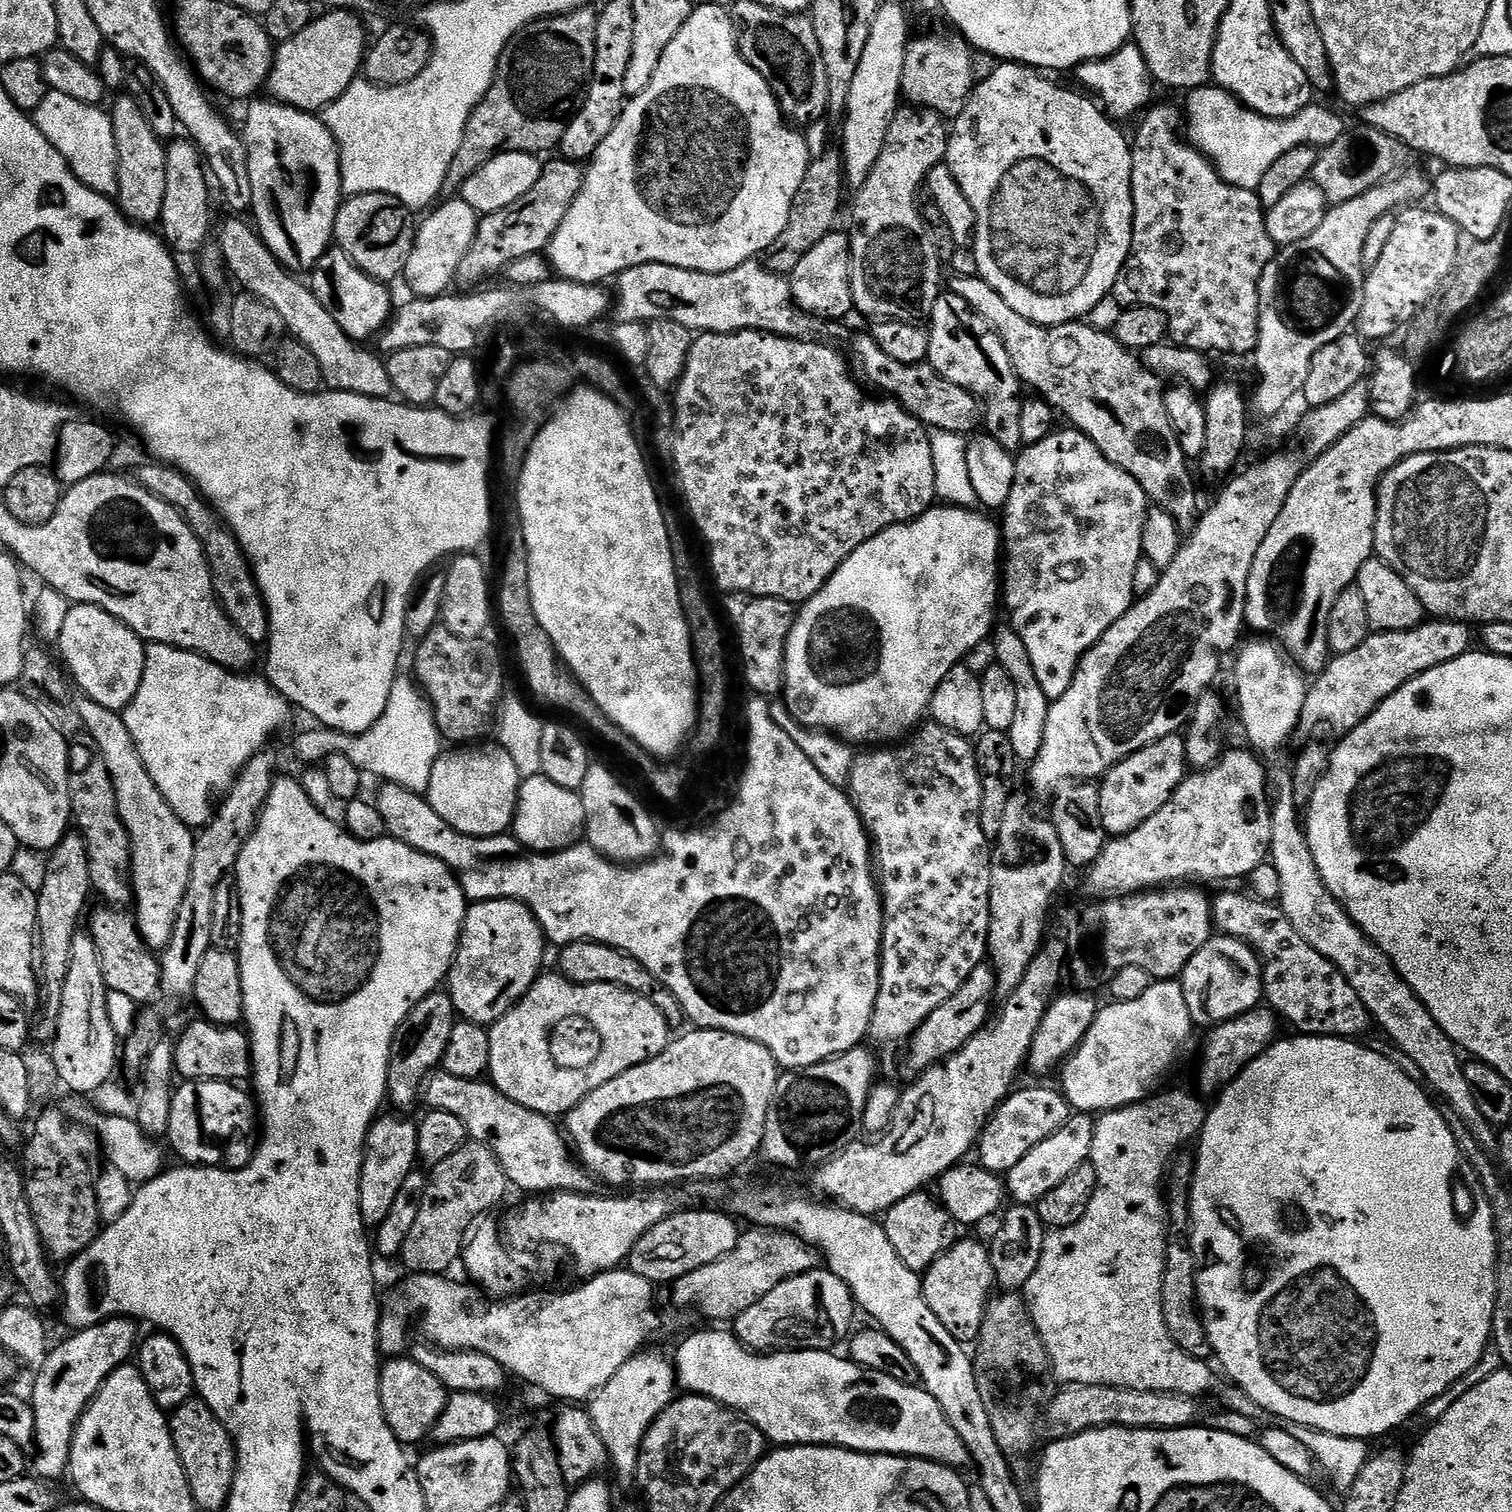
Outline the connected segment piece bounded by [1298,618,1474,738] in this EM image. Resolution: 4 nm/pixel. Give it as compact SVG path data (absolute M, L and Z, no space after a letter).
M1429 619L1410 630L1397 632L1373 631L1350 654L1332 656L1324 665L1323 672L1311 681L1306 702L1300 715L1299 735L1312 738L1319 728L1333 732L1336 738L1343 738L1348 733L1366 722L1390 694L1394 694L1406 682L1434 666L1454 662L1454 658L1465 656L1474 644L1474 632L1469 625L1455 620Z

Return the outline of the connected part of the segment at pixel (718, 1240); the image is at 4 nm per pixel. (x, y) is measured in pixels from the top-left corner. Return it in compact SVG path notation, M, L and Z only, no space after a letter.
M704 1208L697 1212L680 1211L673 1211L671 1216L658 1222L658 1226L642 1234L627 1258L630 1271L646 1278L654 1286L671 1285L702 1266L710 1266L710 1262L718 1262L718 1258L726 1258L726 1254L738 1246L742 1228L735 1224L737 1221L727 1211L707 1212Z

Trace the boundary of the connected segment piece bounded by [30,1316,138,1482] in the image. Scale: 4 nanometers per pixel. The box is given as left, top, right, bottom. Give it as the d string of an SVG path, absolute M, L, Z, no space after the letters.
M114 1316L110 1320L103 1320L100 1324L73 1331L68 1334L72 1336L66 1337L57 1348L55 1345L49 1351L43 1367L35 1373L36 1385L32 1388L32 1396L30 1395L30 1403L34 1410L34 1420L36 1422L34 1472L39 1479L45 1482L56 1482L60 1475L65 1475L68 1472L72 1439L76 1433L76 1423L80 1421L82 1414L98 1394L98 1390L104 1385L108 1375L115 1368L127 1365L131 1361L128 1360L131 1356L133 1359L134 1353L138 1348L136 1328L138 1328L137 1321L126 1316Z

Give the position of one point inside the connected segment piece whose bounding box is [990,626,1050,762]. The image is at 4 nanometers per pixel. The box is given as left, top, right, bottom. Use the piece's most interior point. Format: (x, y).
(1029, 728)

